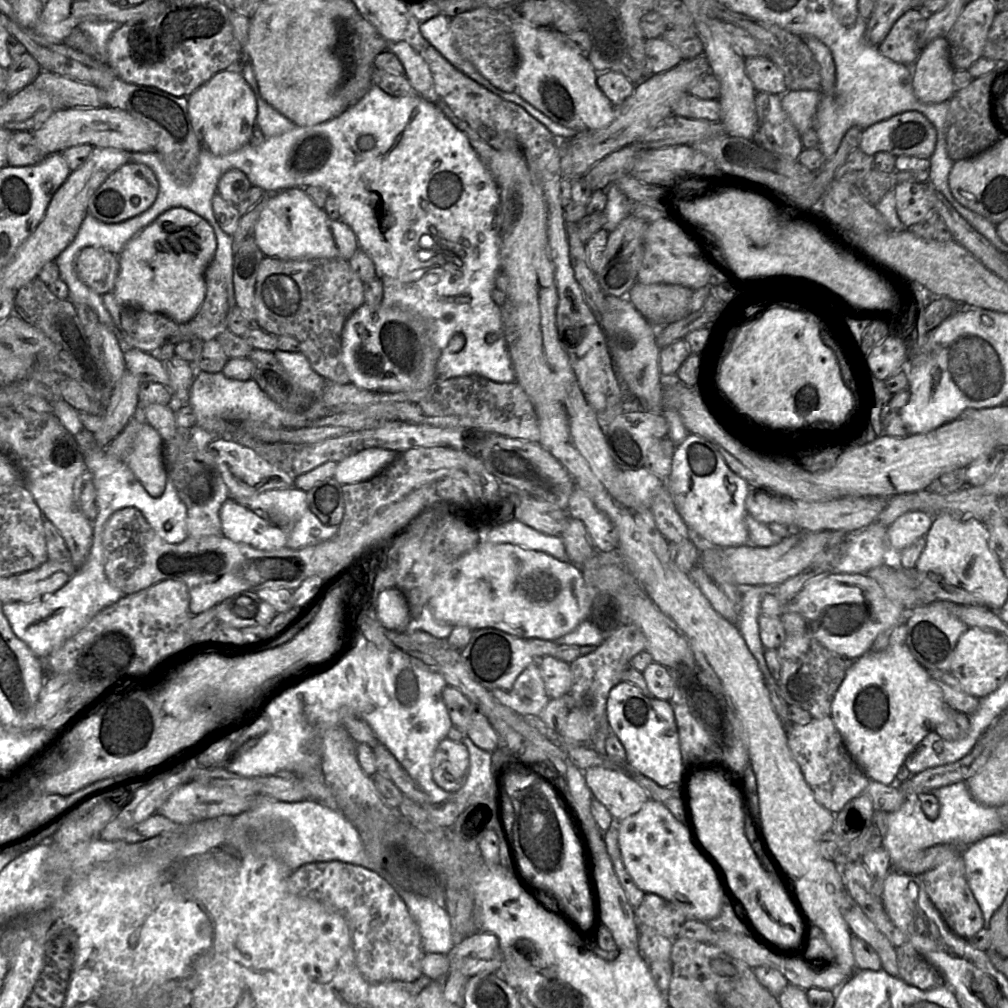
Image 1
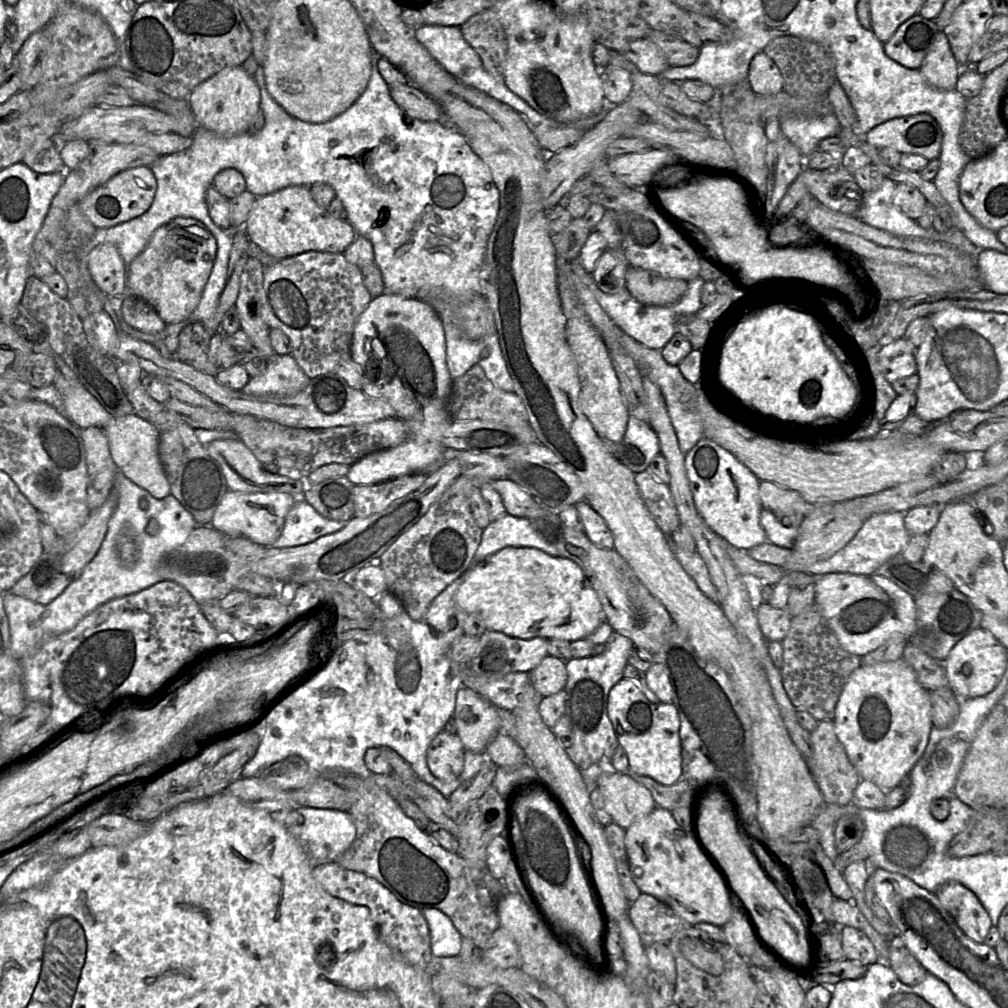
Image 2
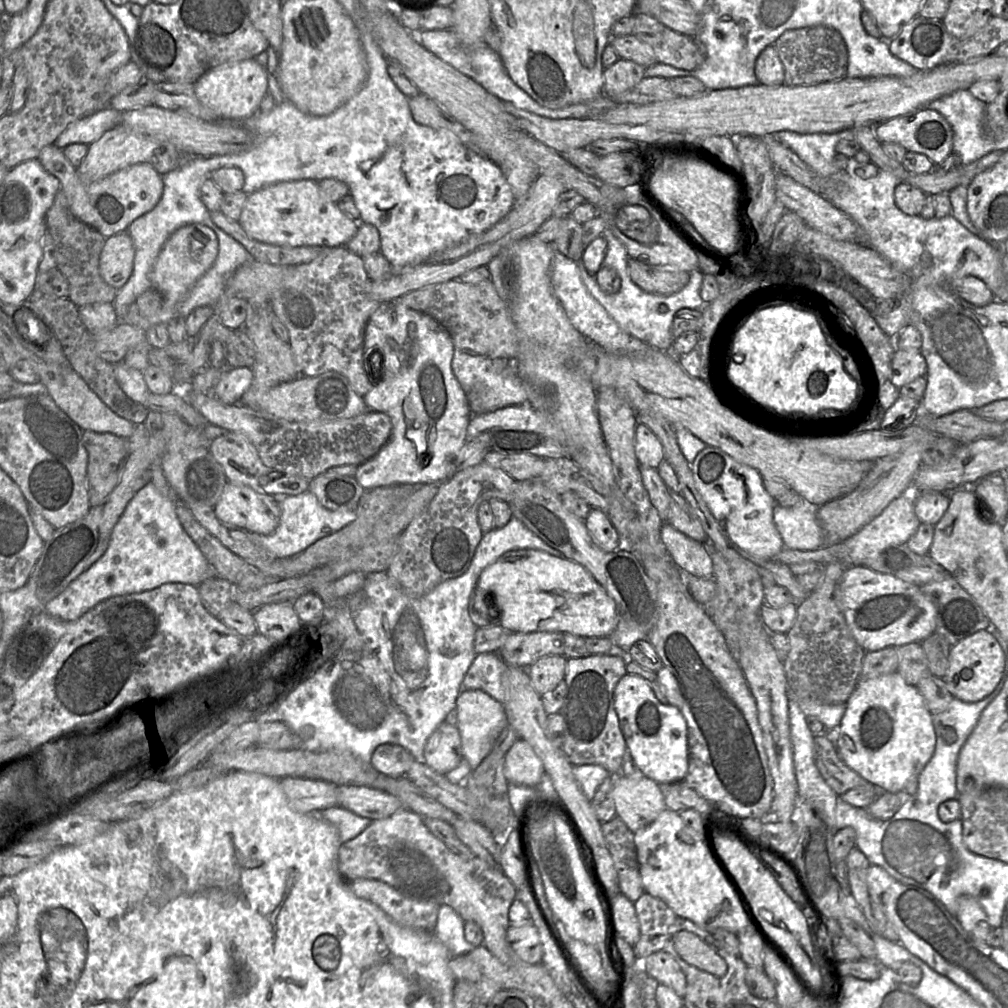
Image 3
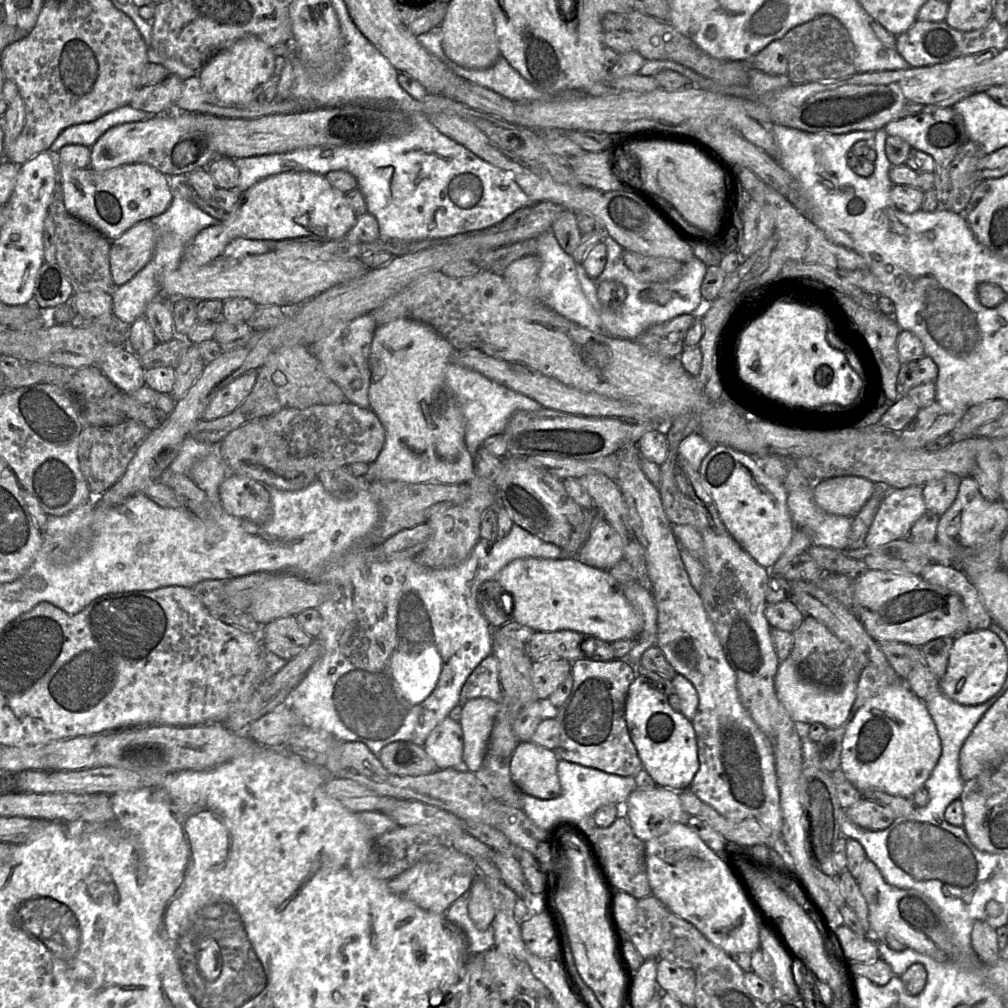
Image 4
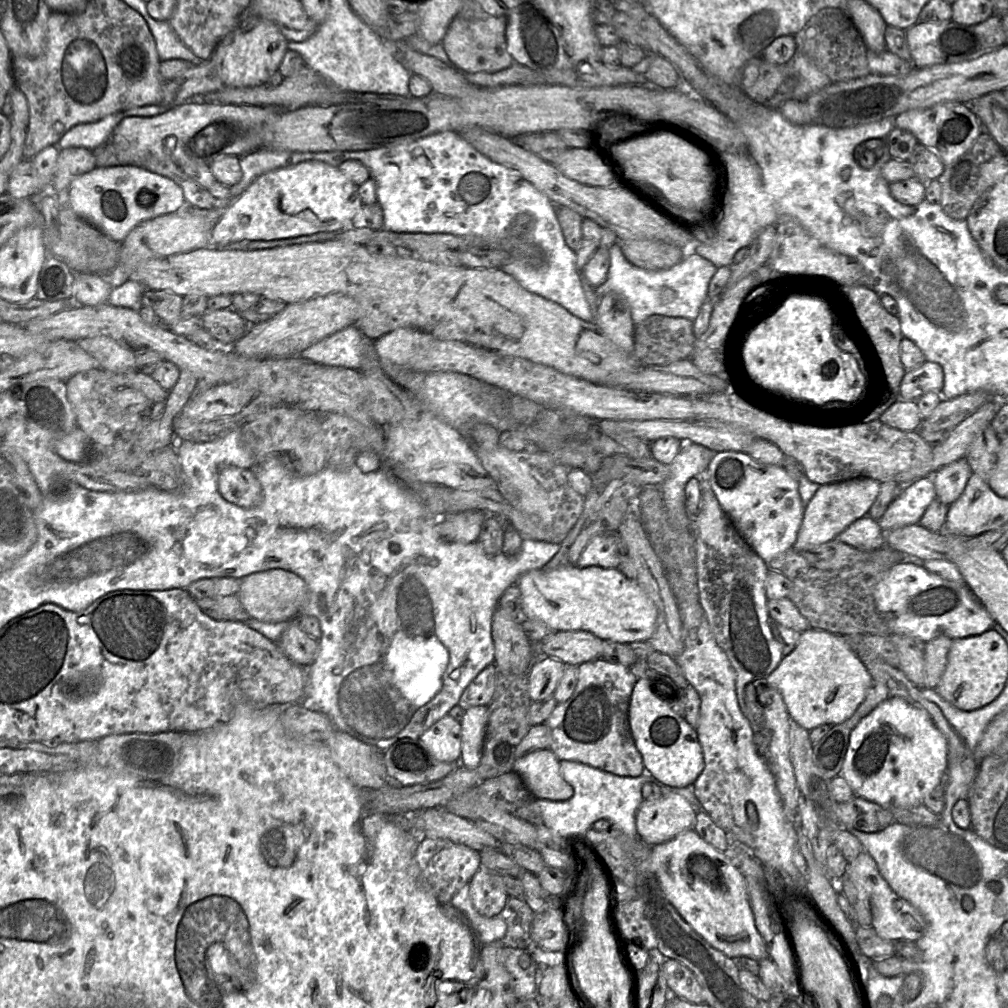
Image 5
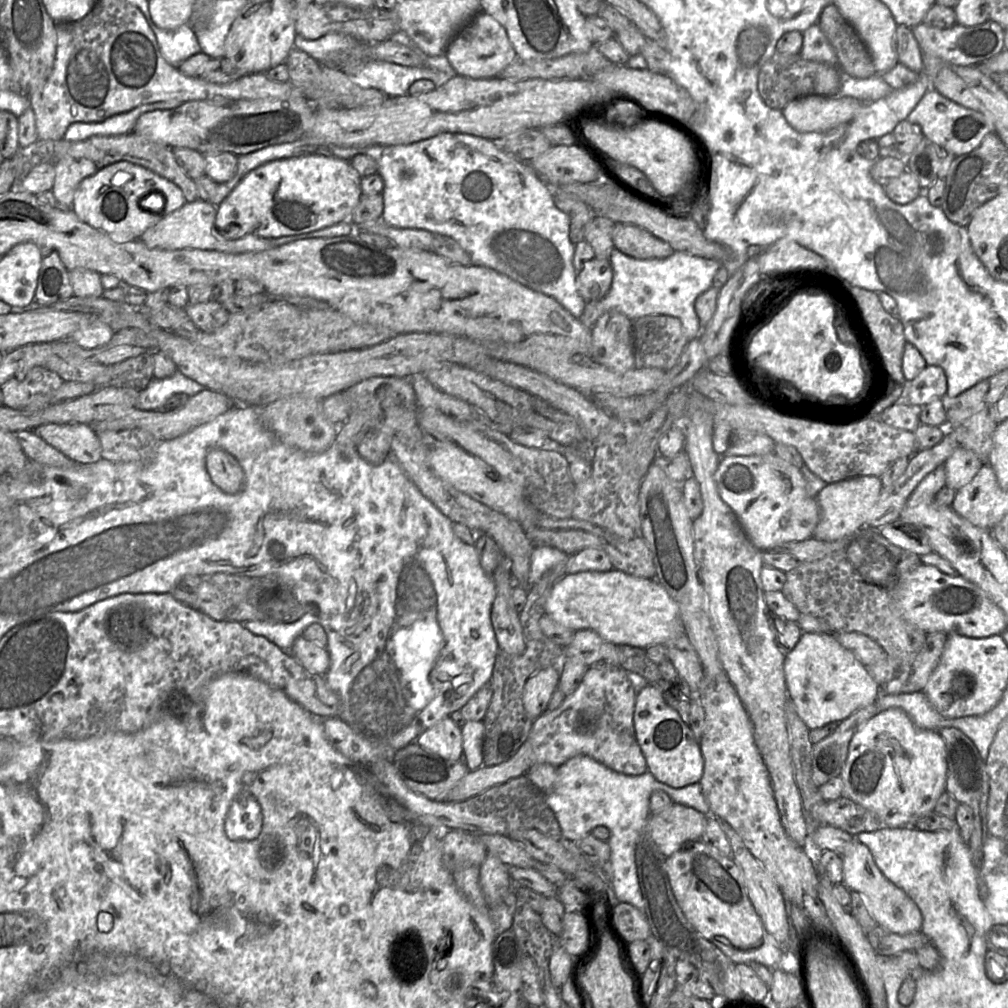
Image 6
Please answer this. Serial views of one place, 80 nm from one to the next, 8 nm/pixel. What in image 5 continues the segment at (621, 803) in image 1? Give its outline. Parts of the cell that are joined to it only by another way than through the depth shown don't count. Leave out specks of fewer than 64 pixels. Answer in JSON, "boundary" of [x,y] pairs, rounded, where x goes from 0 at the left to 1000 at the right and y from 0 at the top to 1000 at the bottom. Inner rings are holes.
{"boundary":[[[660,787],[652,794],[639,794],[631,807],[633,831],[641,838],[648,839],[660,836],[673,827],[688,823],[691,802],[671,787]]]}

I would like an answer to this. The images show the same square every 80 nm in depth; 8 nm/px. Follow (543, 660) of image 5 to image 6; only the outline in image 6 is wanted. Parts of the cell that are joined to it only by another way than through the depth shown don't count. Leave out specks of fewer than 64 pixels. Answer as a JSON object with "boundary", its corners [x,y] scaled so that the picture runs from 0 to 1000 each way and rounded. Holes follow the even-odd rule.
{"boundary":[[[546,661],[527,671],[520,681],[520,702],[529,714],[538,710],[555,677],[554,661]]]}

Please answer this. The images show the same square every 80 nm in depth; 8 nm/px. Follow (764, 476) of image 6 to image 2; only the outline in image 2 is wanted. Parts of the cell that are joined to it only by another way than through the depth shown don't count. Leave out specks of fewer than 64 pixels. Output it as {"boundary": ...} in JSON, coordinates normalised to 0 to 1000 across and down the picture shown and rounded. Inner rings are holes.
{"boundary":[[[696,435],[679,450],[681,471],[689,503],[700,521],[720,539],[738,546],[761,538],[754,520],[754,476],[726,449]]]}

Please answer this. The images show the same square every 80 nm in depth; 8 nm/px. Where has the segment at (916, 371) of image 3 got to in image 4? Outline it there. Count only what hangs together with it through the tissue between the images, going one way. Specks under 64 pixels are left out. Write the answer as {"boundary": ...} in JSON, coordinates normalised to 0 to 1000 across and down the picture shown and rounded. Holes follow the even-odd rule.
{"boundary":[[[920,352],[895,360],[890,375],[891,393],[899,393],[904,385],[913,381],[927,380],[930,372],[931,363]]]}

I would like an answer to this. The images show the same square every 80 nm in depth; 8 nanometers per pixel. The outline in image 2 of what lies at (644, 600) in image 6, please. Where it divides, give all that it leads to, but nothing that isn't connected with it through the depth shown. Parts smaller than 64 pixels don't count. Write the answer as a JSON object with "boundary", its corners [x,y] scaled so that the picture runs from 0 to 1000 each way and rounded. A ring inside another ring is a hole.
{"boundary":[[[503,543],[472,559],[471,561],[469,561],[467,565],[462,567],[464,568],[464,571],[456,580],[451,590],[452,599],[464,610],[474,609],[481,617],[483,626],[497,627],[499,629],[502,629],[503,631],[515,634],[528,634],[537,632],[543,634],[544,636],[561,635],[568,637],[574,634],[582,633],[598,617],[601,616],[600,608],[592,587],[587,582],[585,576],[583,575],[575,562],[565,555],[547,552],[531,544]]]}

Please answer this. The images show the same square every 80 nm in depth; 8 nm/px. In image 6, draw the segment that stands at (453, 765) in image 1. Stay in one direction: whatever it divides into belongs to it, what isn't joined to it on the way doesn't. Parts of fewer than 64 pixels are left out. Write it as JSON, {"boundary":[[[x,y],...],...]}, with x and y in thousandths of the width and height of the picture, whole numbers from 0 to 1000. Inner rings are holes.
{"boundary":[[[446,710],[422,724],[411,736],[446,755],[454,755],[459,747],[457,722]]]}

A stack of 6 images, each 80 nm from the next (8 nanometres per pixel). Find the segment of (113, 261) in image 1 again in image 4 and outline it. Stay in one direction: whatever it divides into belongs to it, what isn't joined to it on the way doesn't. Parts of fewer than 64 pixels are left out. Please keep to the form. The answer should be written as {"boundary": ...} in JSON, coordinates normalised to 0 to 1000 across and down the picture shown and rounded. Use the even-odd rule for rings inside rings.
{"boundary":[[[143,217],[124,229],[119,235],[110,238],[109,269],[116,284],[133,275],[150,257],[155,241],[155,226],[149,217]]]}

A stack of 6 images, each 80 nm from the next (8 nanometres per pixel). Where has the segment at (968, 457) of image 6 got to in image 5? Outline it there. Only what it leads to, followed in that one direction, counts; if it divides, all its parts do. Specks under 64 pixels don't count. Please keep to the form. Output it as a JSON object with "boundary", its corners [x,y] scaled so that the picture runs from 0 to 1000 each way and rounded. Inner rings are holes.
{"boundary":[[[953,454],[932,465],[925,472],[929,494],[940,502],[944,501],[955,489],[964,470],[958,454]]]}

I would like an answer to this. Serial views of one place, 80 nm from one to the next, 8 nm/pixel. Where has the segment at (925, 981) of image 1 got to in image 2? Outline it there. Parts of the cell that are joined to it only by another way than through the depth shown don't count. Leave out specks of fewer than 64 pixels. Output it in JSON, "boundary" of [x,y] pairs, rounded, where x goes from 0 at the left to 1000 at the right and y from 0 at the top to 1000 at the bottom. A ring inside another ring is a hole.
{"boundary":[[[893,930],[882,935],[882,958],[893,974],[900,978],[913,976],[920,967],[920,962],[904,946]]]}

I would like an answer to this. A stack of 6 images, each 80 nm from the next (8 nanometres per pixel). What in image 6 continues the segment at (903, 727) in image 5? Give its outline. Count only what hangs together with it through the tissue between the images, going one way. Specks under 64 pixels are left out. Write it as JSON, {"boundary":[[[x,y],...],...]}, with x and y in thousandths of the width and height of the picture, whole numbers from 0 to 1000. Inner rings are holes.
{"boundary":[[[893,702],[871,706],[846,730],[833,771],[836,791],[866,806],[877,820],[903,820],[912,812],[927,806],[932,791],[938,785],[940,759],[938,741],[933,727],[910,721]]]}

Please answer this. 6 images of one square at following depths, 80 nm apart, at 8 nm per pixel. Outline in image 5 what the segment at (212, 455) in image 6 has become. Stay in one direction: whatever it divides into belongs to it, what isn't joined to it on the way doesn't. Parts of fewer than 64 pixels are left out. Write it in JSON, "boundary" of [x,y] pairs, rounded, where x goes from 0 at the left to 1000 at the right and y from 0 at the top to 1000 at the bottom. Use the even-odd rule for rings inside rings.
{"boundary":[[[225,462],[217,468],[216,486],[226,498],[251,504],[261,496],[260,483],[250,466]]]}

